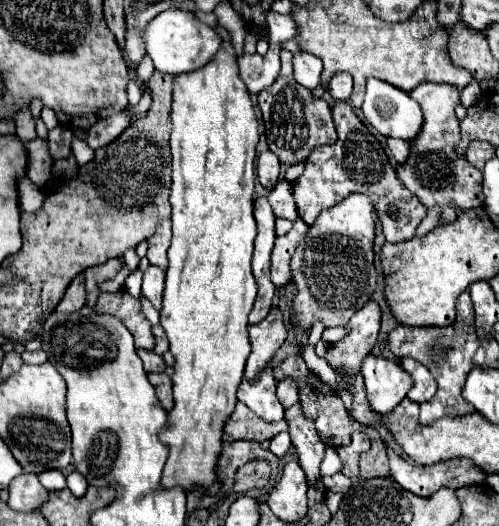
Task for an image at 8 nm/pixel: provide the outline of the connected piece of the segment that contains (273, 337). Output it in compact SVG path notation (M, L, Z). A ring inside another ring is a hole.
M272 307L272 311L256 325L248 327L250 331L250 343L252 351L246 361L246 379L254 379L258 371L266 367L266 363L274 357L274 353L280 349L280 345L286 339L286 327L282 319L282 311L278 307Z

